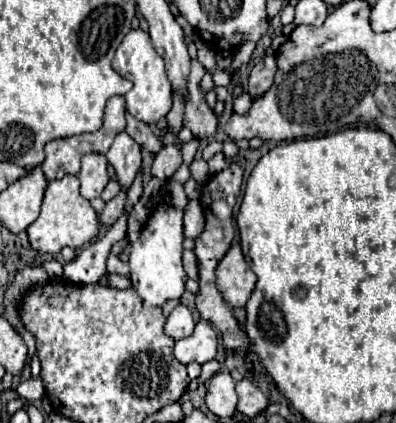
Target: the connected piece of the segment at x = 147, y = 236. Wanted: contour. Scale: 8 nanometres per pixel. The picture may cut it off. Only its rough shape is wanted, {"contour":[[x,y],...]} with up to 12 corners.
{"contour":[[160,202],[130,244],[146,306],[186,290],[184,208]]}

